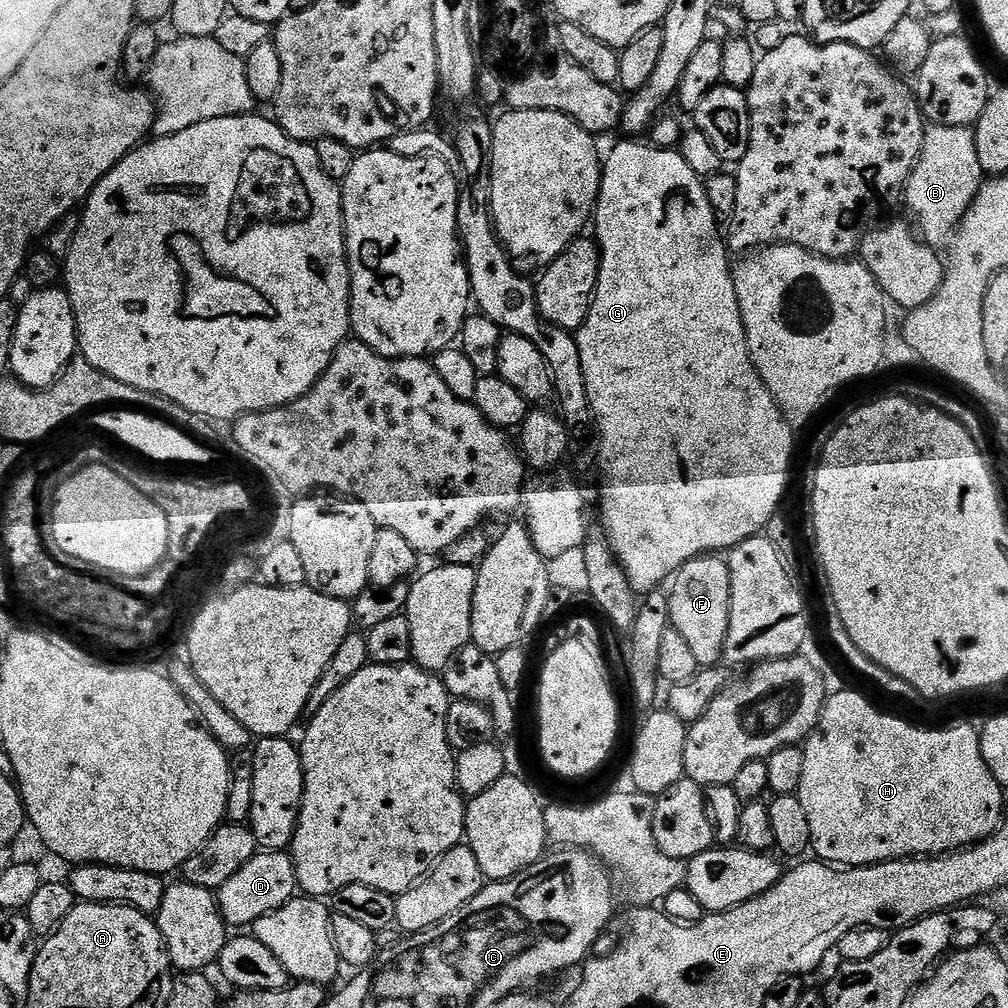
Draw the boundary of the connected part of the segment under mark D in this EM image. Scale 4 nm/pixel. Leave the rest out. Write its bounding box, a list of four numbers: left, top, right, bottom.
[218,850,298,930]

